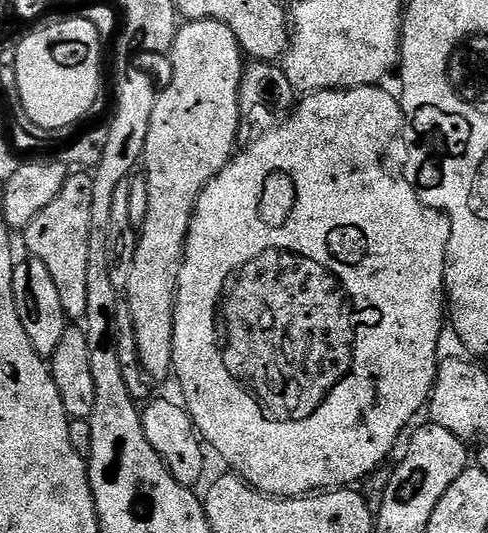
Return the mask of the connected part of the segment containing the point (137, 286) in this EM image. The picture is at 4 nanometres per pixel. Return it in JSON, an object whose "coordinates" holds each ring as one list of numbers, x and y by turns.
{"coordinates":[[216,20,186,21,175,33,175,41,171,47,169,59,171,59,171,81,168,82,167,89,164,92,162,89,155,97,153,118,149,118,149,138,145,138,145,150,141,161,141,172,142,175,146,176,147,185,149,186,149,214,145,214,145,222,137,232,139,241,137,242,137,250,133,254,133,271,129,274,129,282,125,289,125,306,133,318,133,328,137,334,138,354,142,358,142,366,146,369,147,376,153,382,167,379,170,381,173,376,173,318,175,317,175,295,177,295,179,275,183,265,183,251,187,245,189,226,191,225,191,219,195,217,195,207,199,201,199,195,203,193,203,188,209,181,214,180,215,175,231,161,232,156,237,151,235,143,239,140,239,115,241,115,239,91,243,85,243,73,245,71,243,47,237,42,233,30,229,30,229,26,225,26,225,22,217,22]]}

